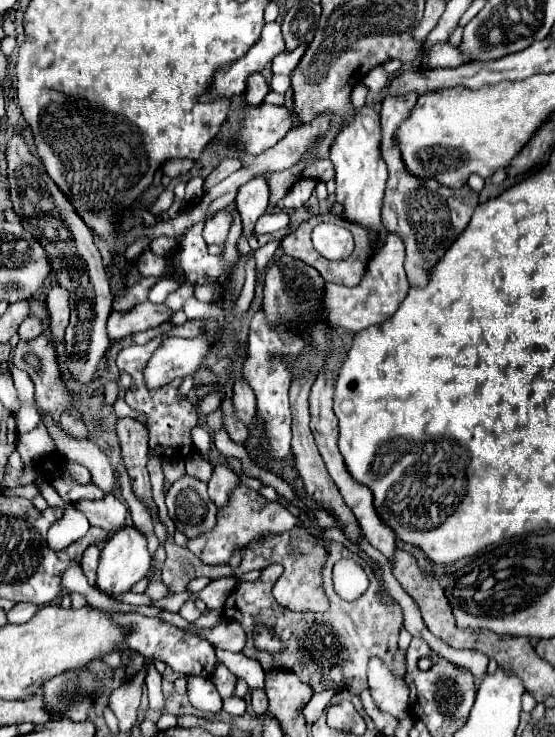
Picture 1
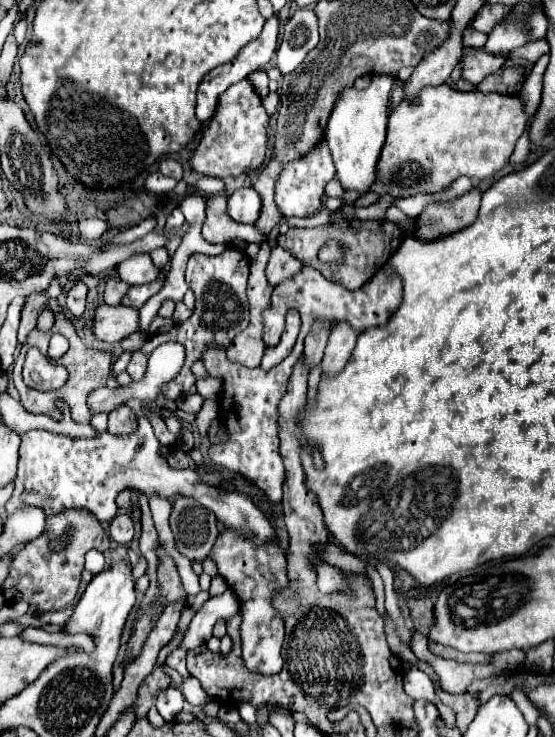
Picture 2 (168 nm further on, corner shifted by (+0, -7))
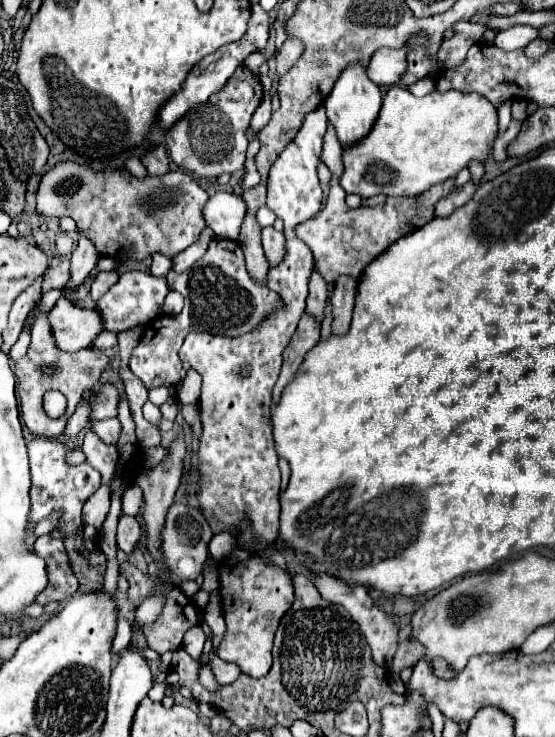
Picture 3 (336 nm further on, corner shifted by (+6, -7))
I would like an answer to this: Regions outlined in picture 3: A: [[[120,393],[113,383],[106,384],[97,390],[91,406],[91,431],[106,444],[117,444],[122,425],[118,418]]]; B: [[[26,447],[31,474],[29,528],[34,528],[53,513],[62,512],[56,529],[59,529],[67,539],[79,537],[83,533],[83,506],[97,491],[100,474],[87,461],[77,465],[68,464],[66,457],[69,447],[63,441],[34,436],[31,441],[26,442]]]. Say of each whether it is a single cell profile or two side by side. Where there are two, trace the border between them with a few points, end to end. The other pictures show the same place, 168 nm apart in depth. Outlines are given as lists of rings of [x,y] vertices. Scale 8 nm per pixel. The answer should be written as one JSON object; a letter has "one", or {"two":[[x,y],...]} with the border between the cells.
{"A":{"two":[[117,418],[109,417],[90,420]]},"B":"one"}

